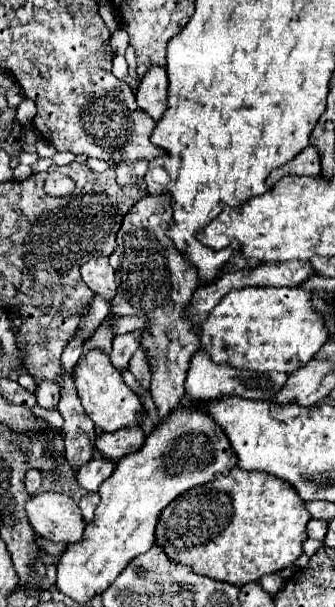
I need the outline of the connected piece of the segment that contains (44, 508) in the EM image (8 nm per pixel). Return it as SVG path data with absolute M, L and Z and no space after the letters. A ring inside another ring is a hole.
M57 492L33 496L27 502L27 516L33 530L51 542L75 544L87 526L73 498Z

